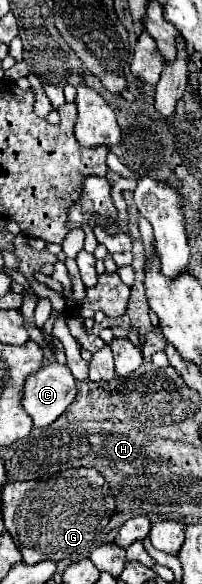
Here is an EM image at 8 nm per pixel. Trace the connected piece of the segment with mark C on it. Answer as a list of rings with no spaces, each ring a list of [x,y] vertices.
[[[52,362],[26,378],[22,406],[34,426],[52,424],[76,398],[76,382],[68,366]]]

